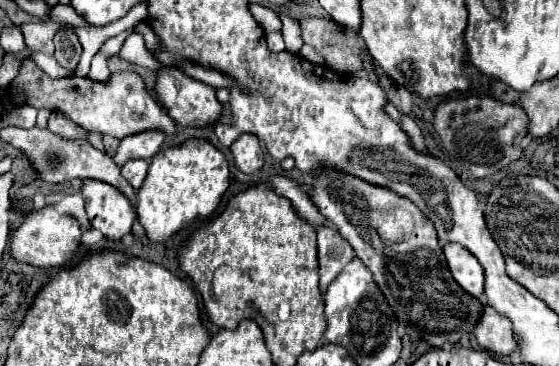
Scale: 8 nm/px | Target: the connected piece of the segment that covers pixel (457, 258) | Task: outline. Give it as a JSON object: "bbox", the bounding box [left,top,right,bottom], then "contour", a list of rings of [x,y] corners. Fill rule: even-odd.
{"bbox":[443,242,485,298],"contour":[[[455,242],[445,244],[443,254],[447,258],[447,266],[455,282],[459,282],[459,286],[463,286],[463,290],[467,290],[467,294],[471,294],[473,298],[481,298],[485,274],[477,258]]]}

